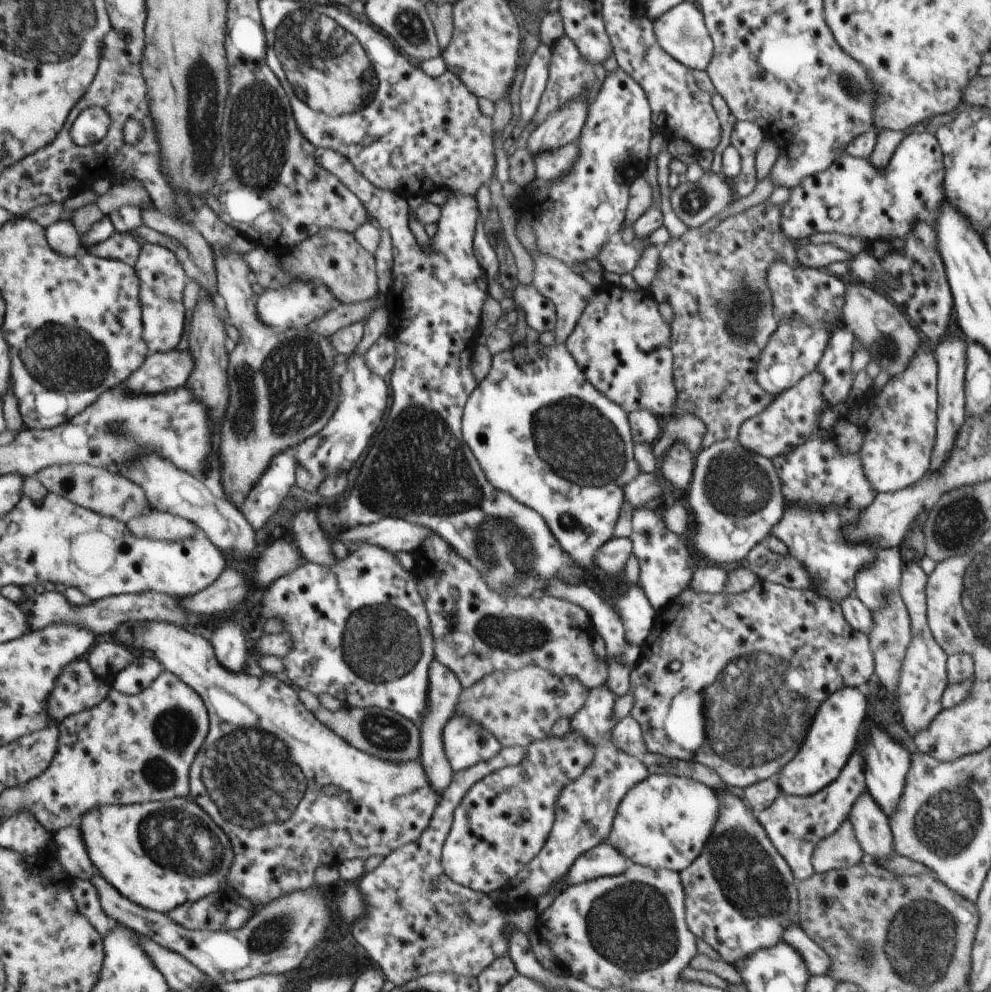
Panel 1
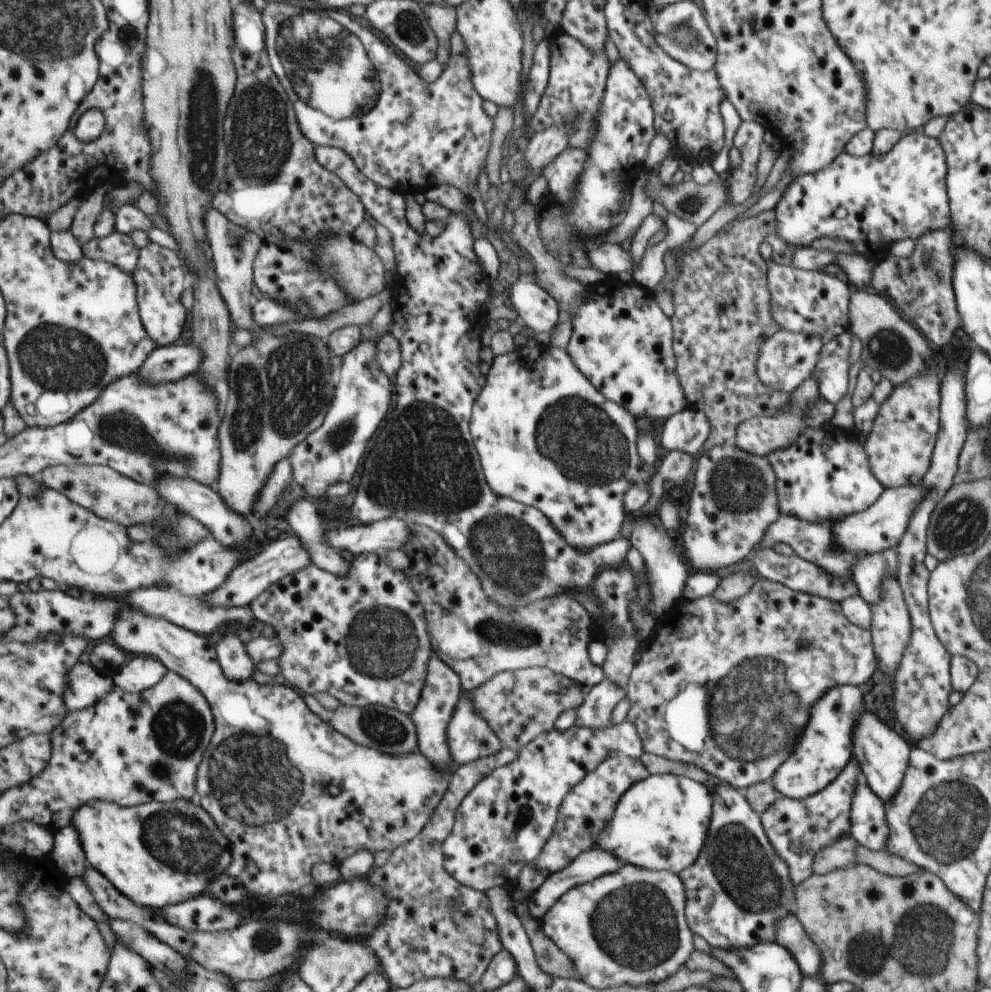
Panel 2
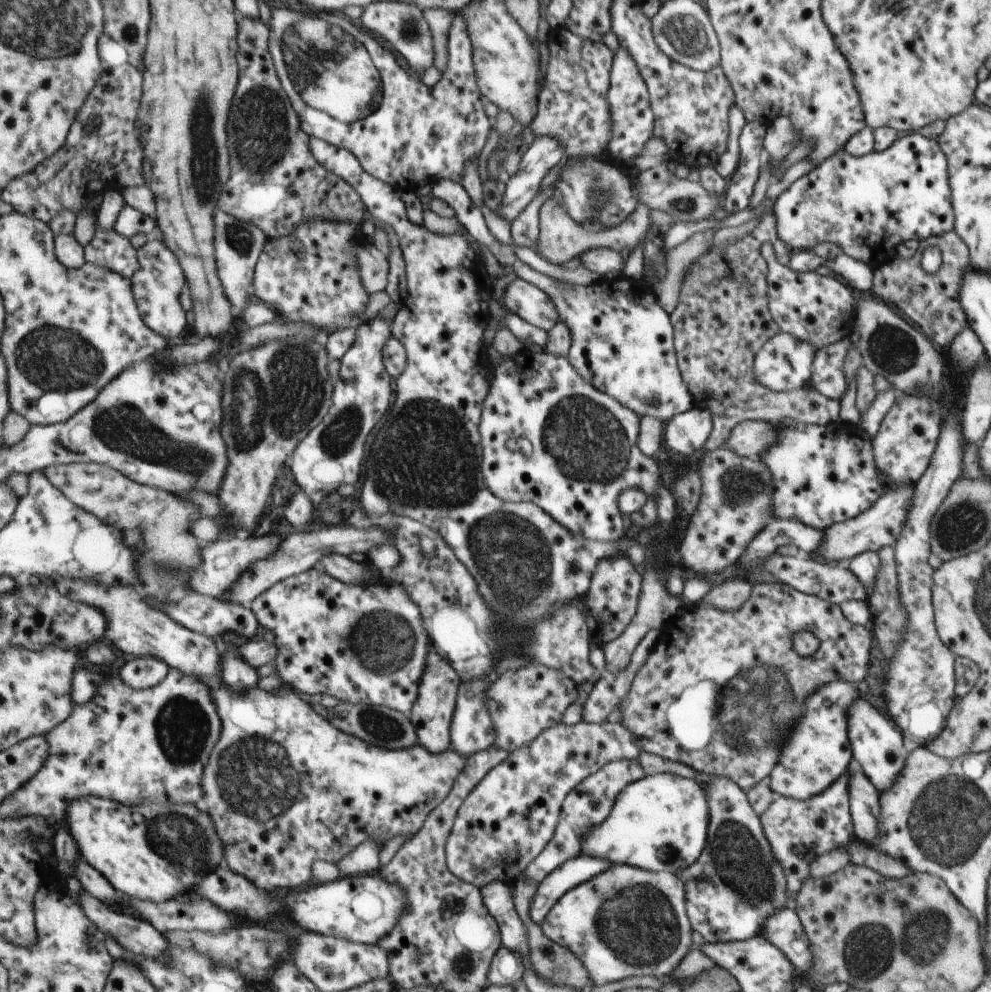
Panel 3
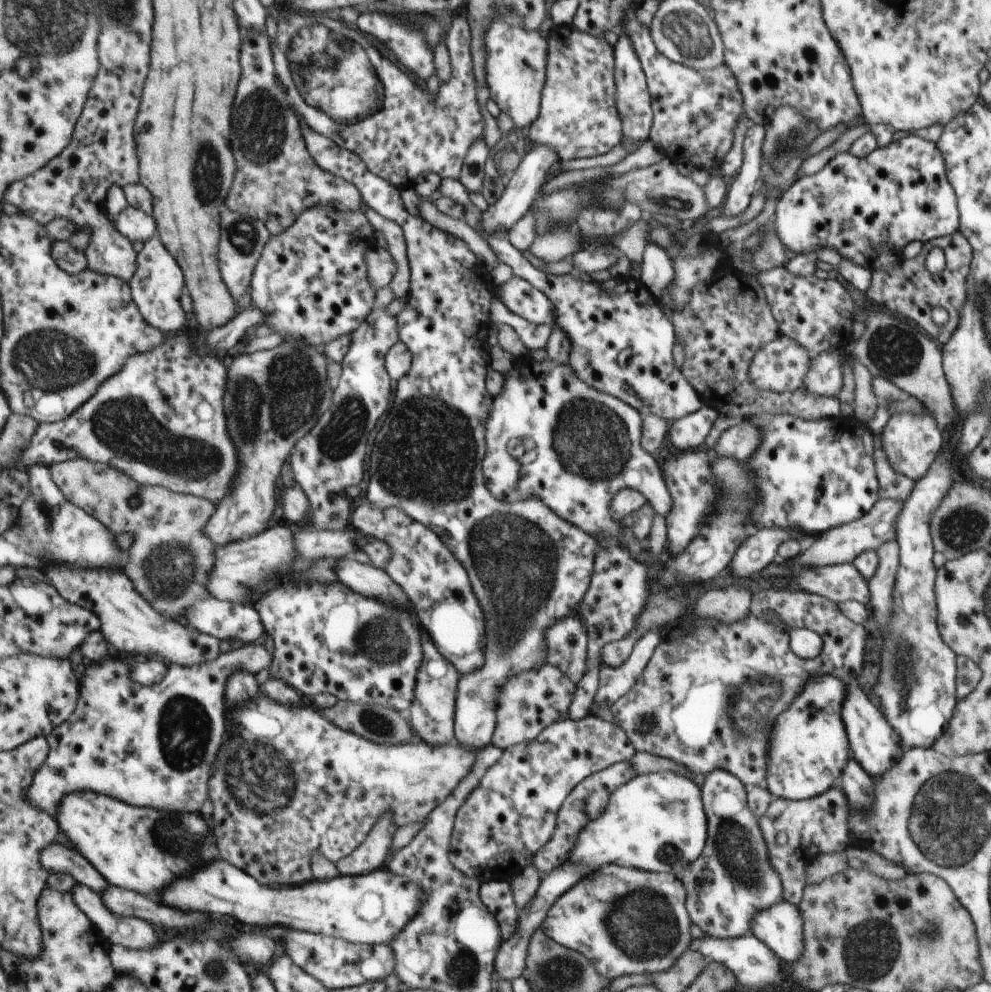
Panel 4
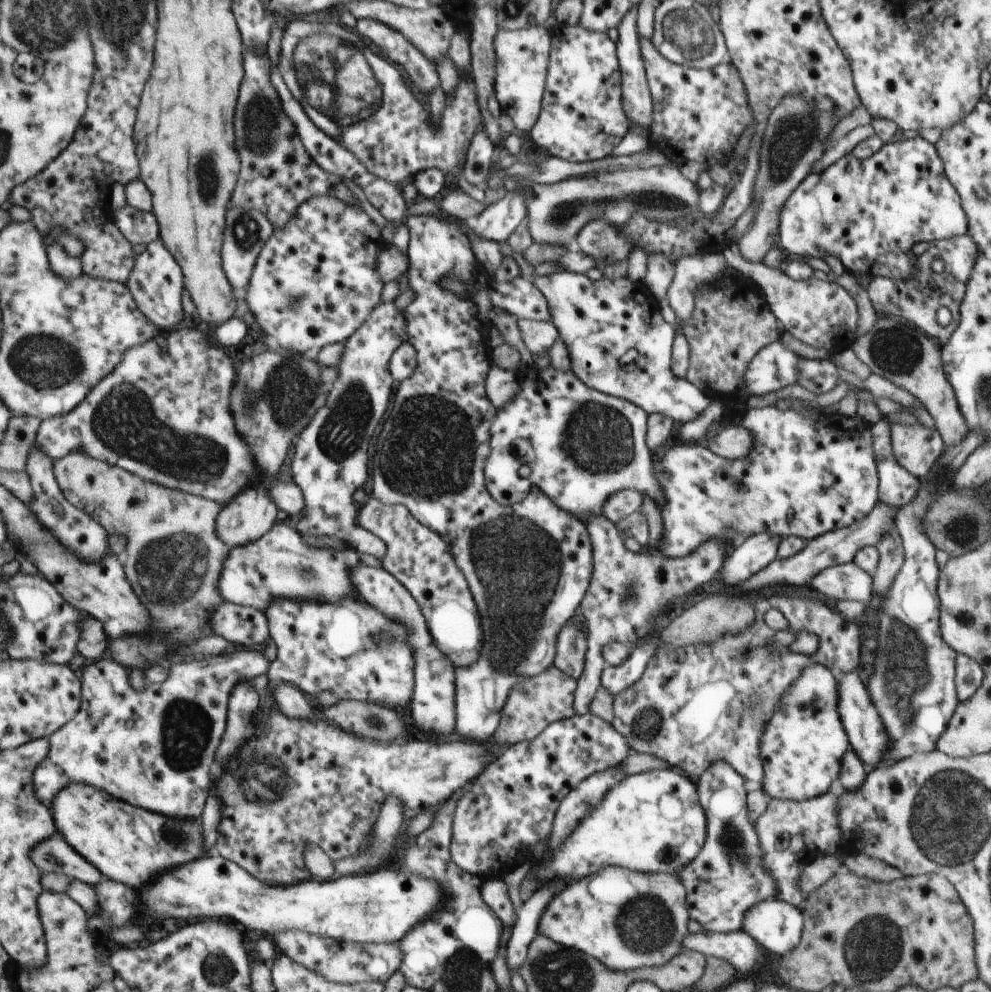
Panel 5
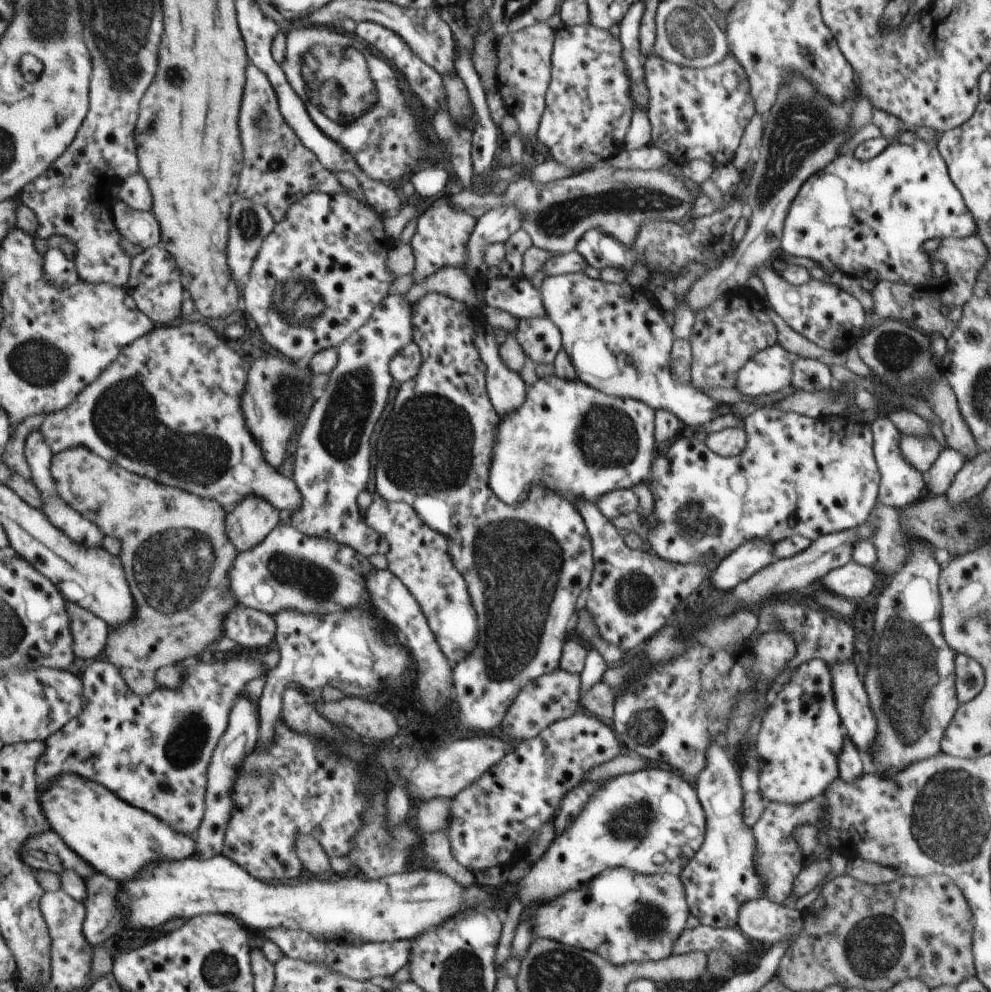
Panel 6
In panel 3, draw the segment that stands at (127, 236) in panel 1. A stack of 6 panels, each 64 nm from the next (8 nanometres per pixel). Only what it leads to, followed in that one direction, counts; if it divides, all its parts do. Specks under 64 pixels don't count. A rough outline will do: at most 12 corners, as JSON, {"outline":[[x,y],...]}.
{"outline":[[102,225],[85,251],[88,263],[129,279],[141,269],[132,240]]}

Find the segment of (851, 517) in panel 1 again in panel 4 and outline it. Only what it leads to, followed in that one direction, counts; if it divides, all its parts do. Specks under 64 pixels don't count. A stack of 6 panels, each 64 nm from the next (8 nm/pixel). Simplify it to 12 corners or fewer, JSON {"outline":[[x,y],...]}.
{"outline":[[793,527],[758,528],[738,548],[730,566],[744,583],[774,562],[790,539],[811,535]]}

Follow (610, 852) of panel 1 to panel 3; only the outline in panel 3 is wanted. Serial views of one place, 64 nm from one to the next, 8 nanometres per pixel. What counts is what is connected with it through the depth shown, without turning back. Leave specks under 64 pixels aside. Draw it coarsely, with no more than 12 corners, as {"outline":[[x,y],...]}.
{"outline":[[582,854],[537,886],[529,906],[541,925],[561,896],[611,866]]}

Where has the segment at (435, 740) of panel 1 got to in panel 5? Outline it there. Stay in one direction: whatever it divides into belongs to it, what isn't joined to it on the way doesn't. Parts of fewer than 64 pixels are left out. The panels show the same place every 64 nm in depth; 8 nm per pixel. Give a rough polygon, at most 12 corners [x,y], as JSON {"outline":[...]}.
{"outline":[[382,566],[351,570],[358,598],[407,630],[415,660],[409,710],[450,734],[455,666],[420,605]]}

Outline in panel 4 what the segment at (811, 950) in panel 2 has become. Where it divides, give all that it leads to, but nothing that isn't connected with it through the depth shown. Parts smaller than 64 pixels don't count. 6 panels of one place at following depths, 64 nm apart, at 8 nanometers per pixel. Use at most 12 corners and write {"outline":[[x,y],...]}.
{"outline":[[784,900],[761,910],[752,934],[784,963],[803,953],[803,916]]}

